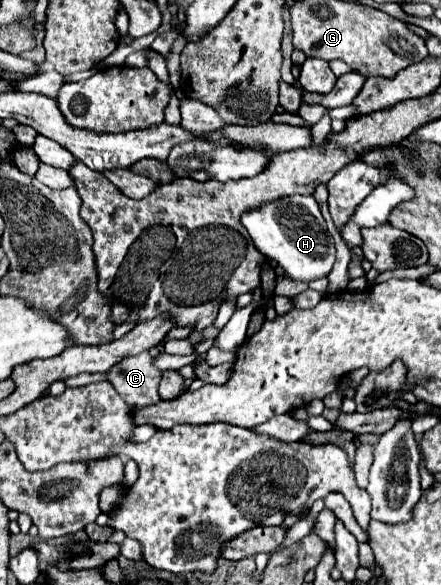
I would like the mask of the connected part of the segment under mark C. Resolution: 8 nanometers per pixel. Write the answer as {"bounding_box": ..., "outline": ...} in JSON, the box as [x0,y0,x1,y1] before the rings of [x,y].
{"bounding_box":[107,351,161,407],"outline":[[[141,351],[137,355],[123,357],[107,371],[107,381],[131,407],[147,407],[161,401],[157,391],[161,371],[153,365],[153,361],[155,359],[149,351]]]}

